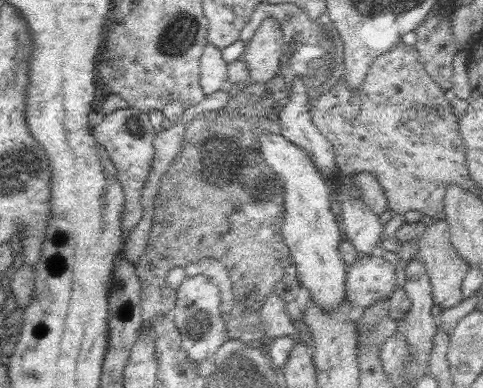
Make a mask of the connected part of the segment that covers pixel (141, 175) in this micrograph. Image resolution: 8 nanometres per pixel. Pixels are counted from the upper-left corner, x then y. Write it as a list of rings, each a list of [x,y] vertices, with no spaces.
[[[127,107],[127,109],[117,109],[109,115],[97,115],[97,119],[91,125],[91,133],[95,141],[105,149],[107,157],[115,165],[117,171],[117,181],[123,191],[123,213],[121,213],[121,225],[123,225],[123,237],[127,239],[131,231],[137,227],[139,219],[143,217],[143,207],[141,207],[141,193],[143,185],[149,177],[151,163],[153,163],[153,129],[149,125],[147,113]]]

